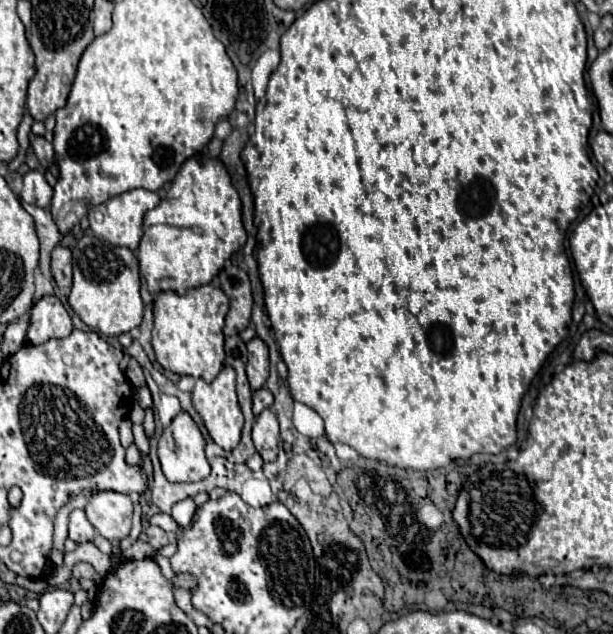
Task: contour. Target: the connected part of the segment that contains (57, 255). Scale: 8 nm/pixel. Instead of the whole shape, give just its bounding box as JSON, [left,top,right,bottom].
[52,247,72,281]

